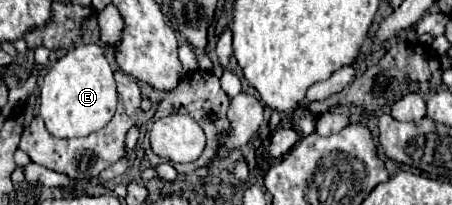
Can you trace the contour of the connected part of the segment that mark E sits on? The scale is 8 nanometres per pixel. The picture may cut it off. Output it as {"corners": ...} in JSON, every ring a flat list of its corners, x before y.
{"corners":[[81,44,69,50,47,72,39,102,39,116,55,138,83,138,107,126,117,108,117,88,105,52,97,44]]}

